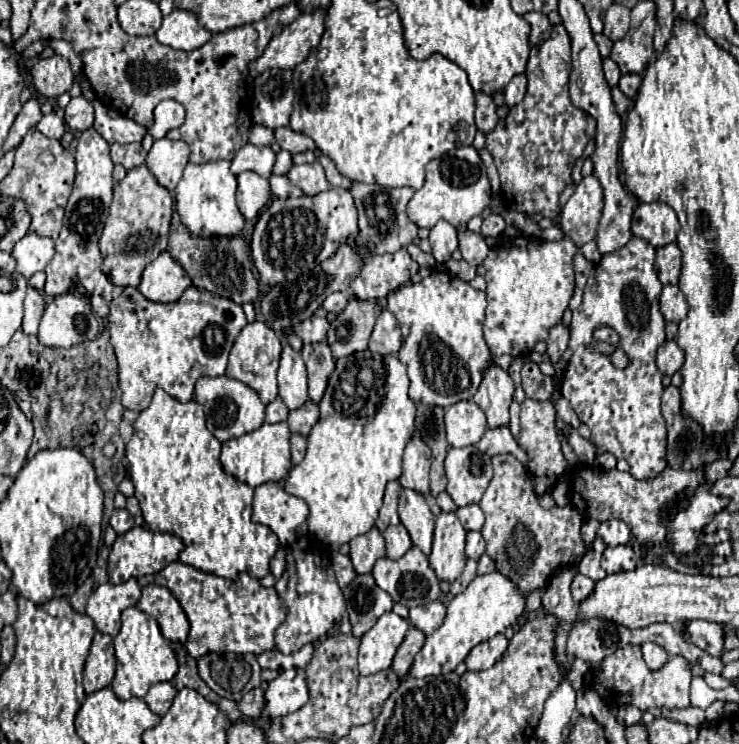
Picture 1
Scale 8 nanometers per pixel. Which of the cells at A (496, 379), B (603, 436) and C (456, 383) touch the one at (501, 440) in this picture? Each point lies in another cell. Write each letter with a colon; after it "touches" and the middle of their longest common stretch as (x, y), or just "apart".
A: touches (498, 425)
B: apart
C: apart

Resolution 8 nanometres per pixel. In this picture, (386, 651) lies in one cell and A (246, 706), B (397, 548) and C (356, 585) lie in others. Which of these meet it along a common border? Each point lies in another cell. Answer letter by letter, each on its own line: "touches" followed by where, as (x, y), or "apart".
A: apart
B: apart
C: touches (375, 622)

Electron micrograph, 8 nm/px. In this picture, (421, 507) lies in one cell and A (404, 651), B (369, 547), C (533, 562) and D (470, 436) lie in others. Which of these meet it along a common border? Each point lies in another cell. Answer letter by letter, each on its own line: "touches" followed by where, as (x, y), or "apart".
A: apart
B: apart
C: apart
D: apart

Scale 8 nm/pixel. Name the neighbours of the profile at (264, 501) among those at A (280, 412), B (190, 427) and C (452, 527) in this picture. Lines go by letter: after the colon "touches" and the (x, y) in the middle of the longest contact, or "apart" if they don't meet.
A: apart
B: touches (262, 523)
C: apart

